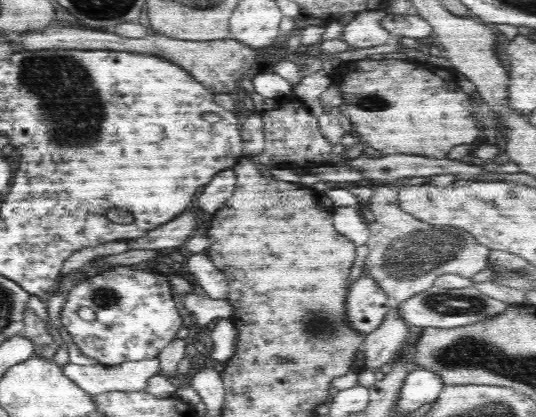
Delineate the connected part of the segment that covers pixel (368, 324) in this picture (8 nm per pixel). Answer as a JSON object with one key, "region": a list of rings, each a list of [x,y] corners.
{"region":[[[362,274],[355,283],[352,283],[347,296],[347,322],[354,331],[362,335],[378,329],[393,306],[389,302],[390,298],[368,274]]]}

